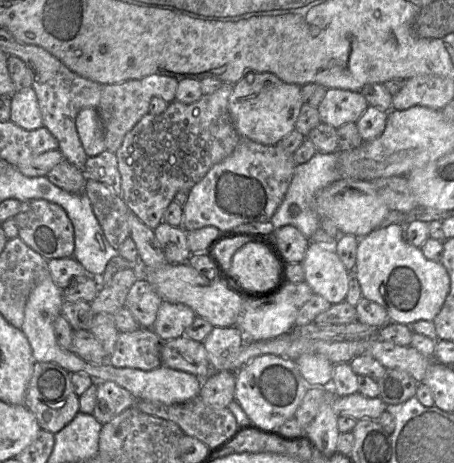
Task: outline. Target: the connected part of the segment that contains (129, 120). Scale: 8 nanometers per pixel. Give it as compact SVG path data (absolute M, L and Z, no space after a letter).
M152 74L142 79L127 80L116 84L103 85L100 102L96 108L104 129L106 150L116 153L125 135L146 115L153 97L160 97L167 103L176 101L178 80L169 76Z

